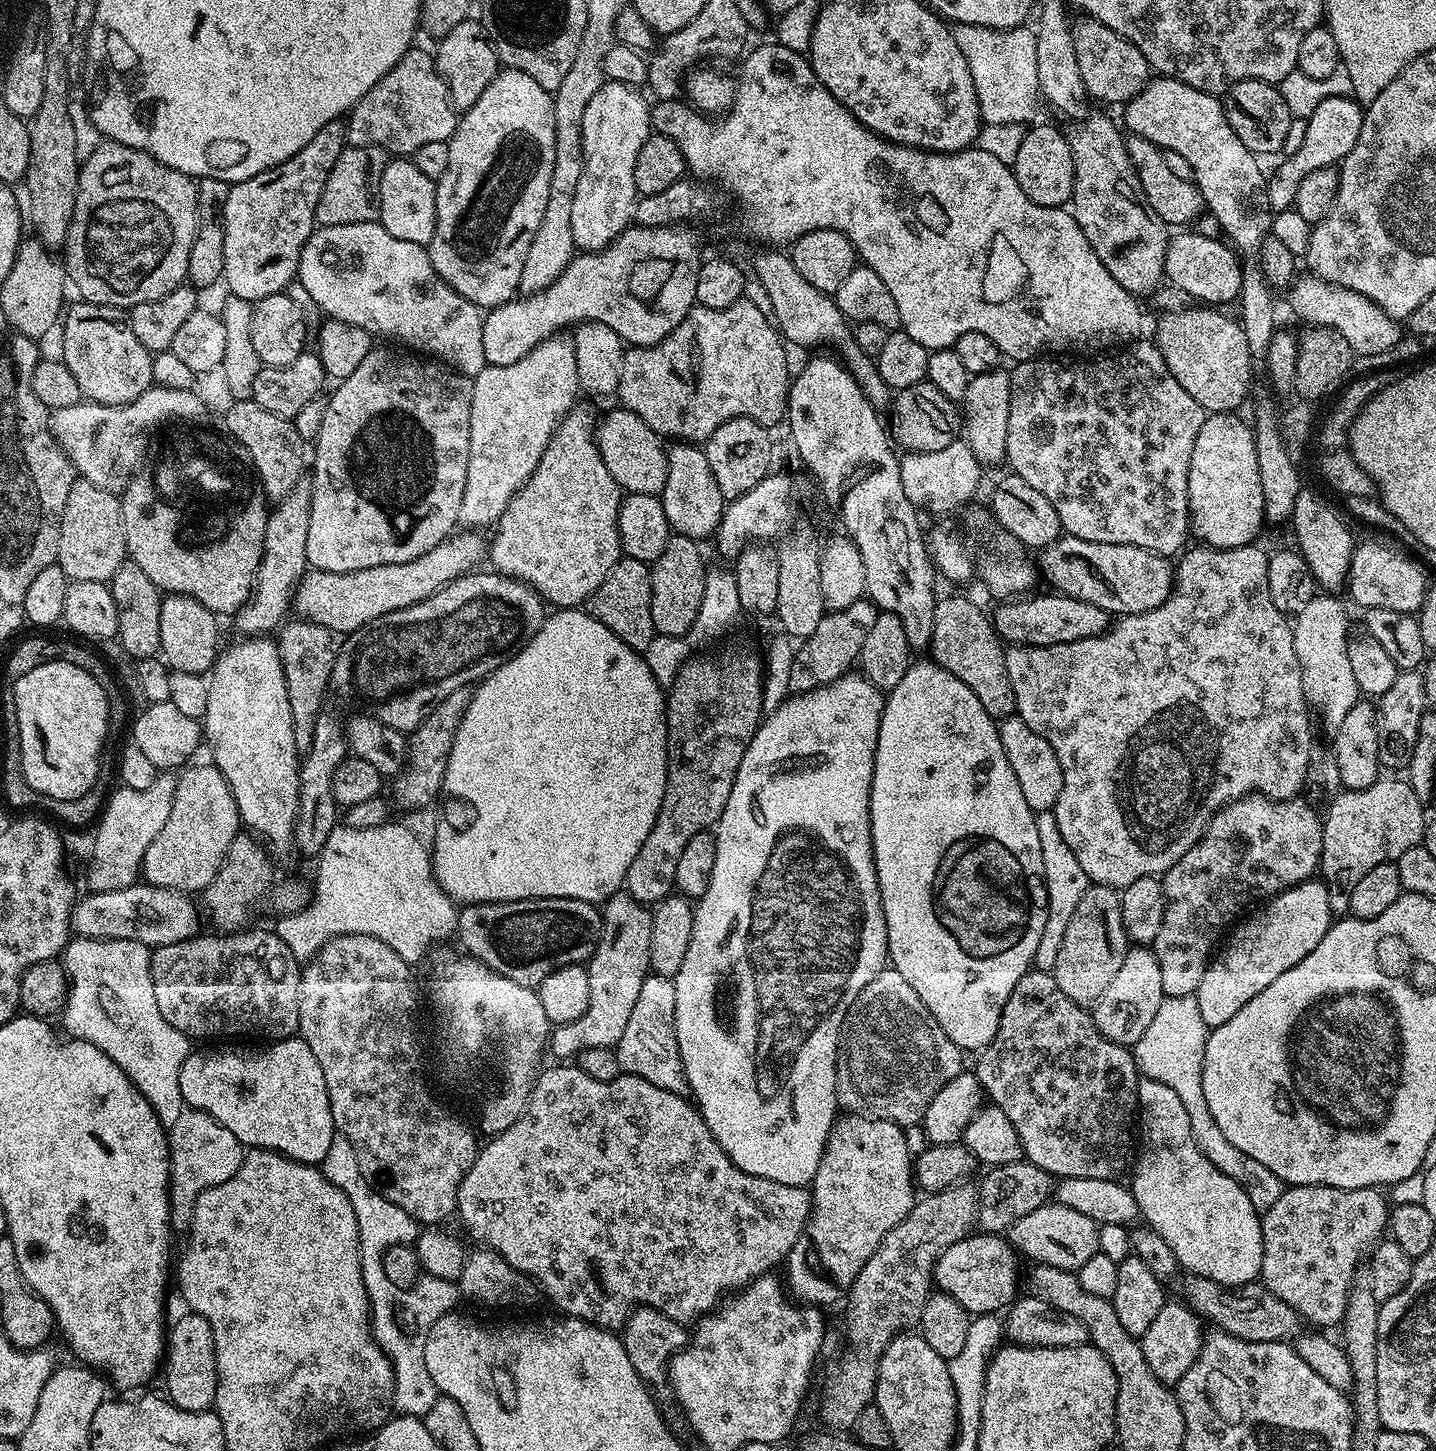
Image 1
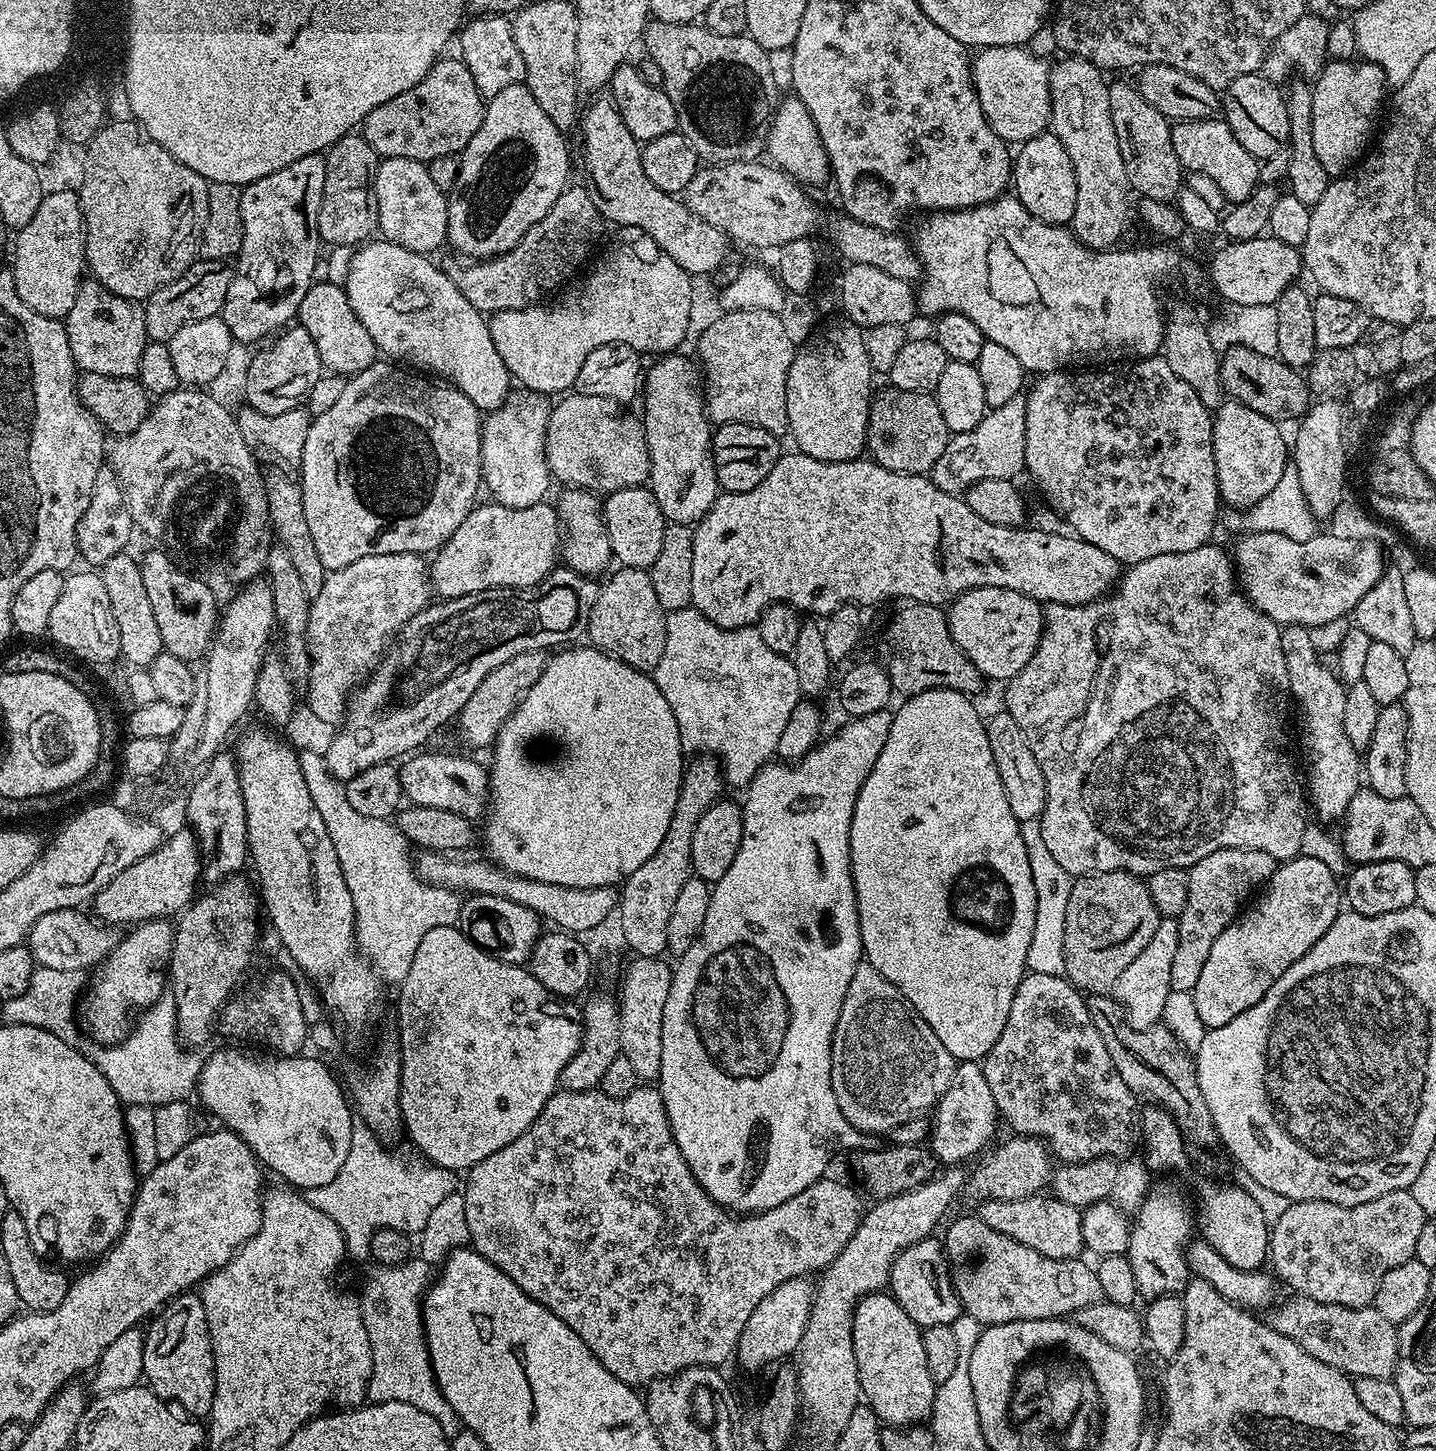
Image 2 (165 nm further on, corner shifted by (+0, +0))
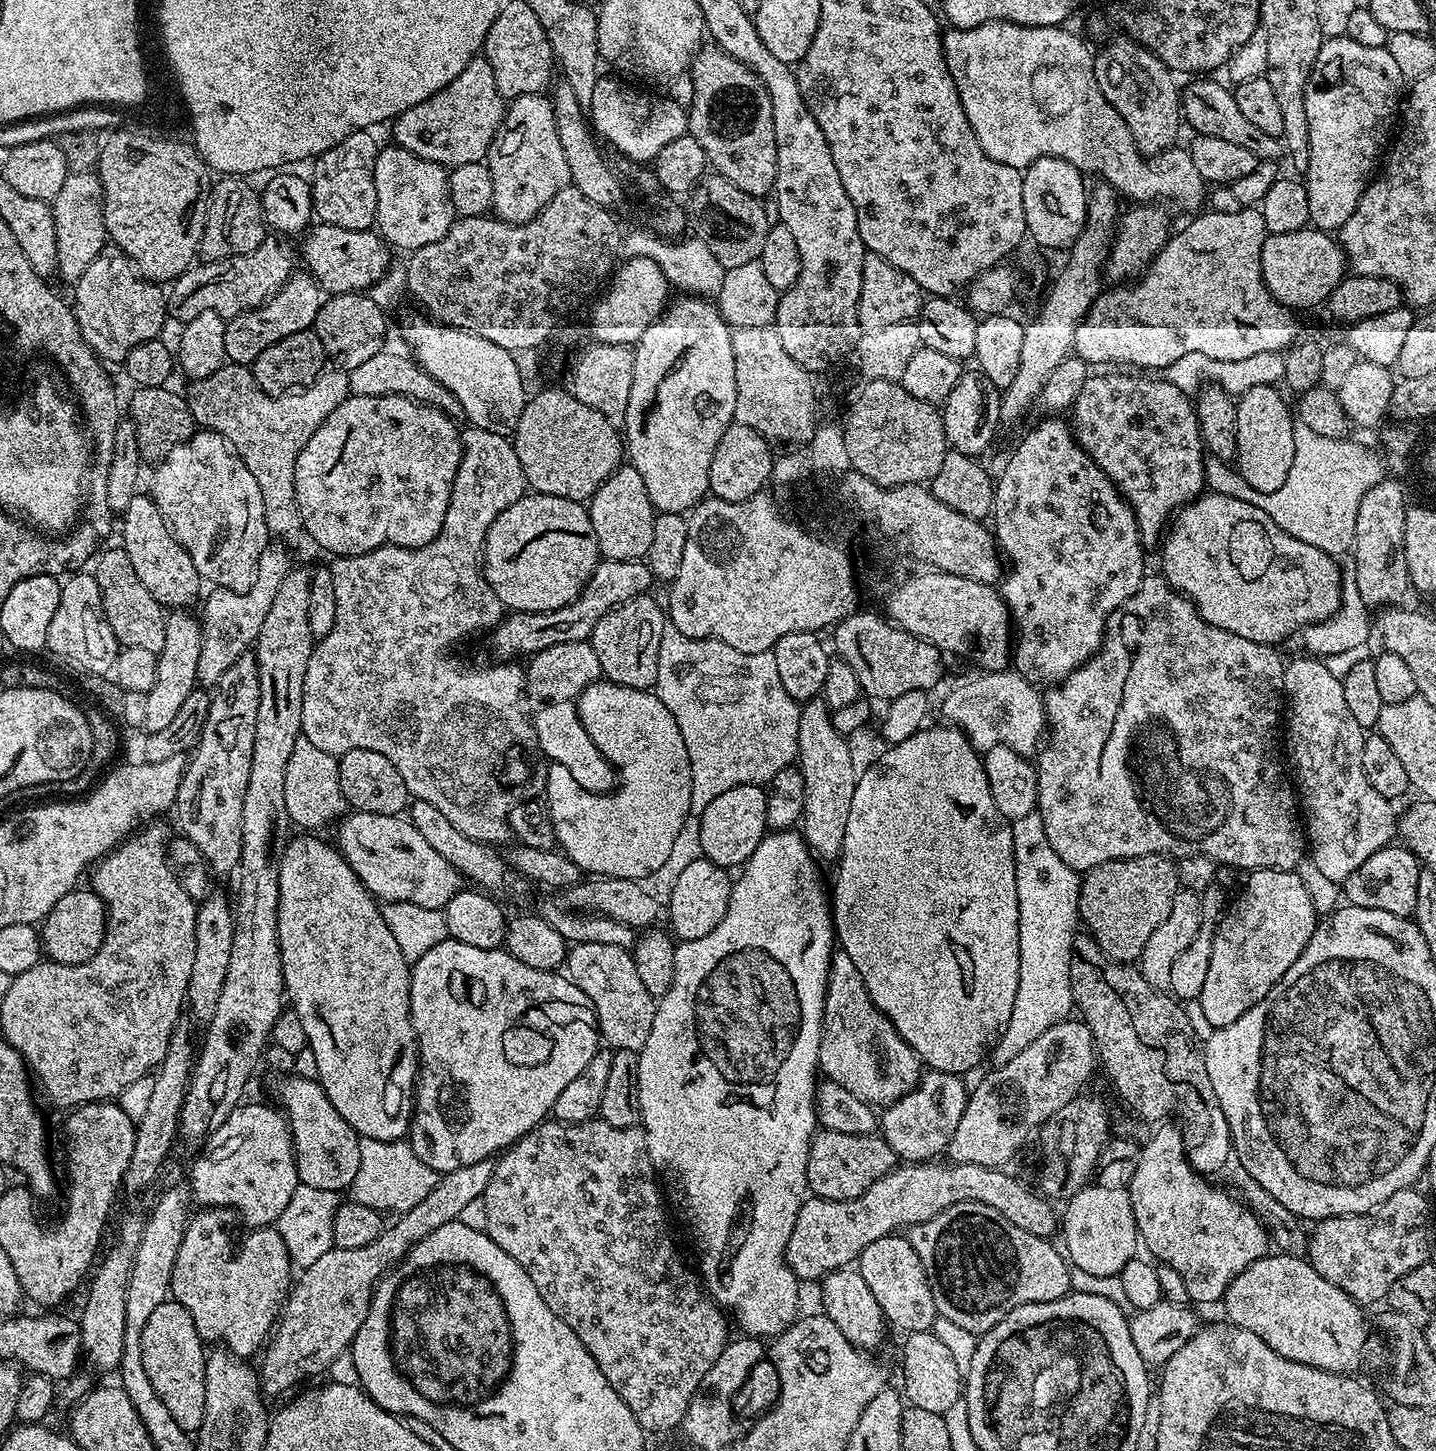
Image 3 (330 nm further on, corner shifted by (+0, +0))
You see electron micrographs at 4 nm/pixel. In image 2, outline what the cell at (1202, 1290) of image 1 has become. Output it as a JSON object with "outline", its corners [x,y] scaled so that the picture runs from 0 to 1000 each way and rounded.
{"outline":[[[900,892],[899,895],[884,901],[882,911],[885,915],[890,917],[890,919],[898,922],[898,925],[904,925],[904,928],[907,928],[907,930],[909,930],[912,936],[918,936],[918,939],[929,941],[939,950],[962,950],[969,949],[971,946],[975,919],[973,913],[962,908],[958,901],[941,901],[903,892]]]}

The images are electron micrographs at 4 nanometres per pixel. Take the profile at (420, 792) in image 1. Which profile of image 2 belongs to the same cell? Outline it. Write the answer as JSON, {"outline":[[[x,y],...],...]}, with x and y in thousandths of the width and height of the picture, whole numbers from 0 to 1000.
{"outline":[[[381,449],[367,449],[360,451],[359,453],[355,453],[355,456],[350,456],[350,459],[341,462],[341,465],[338,465],[338,467],[336,467],[333,476],[330,476],[327,484],[325,484],[325,487],[322,487],[319,494],[321,509],[331,516],[337,516],[339,513],[341,515],[348,505],[348,502],[352,498],[352,495],[356,493],[359,486],[367,480],[369,473],[372,473],[372,470],[377,465],[382,454]]]}

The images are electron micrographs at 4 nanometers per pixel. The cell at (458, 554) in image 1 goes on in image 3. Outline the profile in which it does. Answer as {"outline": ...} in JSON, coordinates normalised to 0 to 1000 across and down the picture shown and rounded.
{"outline":[[[370,339],[347,354],[338,368],[336,391],[352,420],[382,422],[404,411],[419,385],[412,358],[405,345]]]}

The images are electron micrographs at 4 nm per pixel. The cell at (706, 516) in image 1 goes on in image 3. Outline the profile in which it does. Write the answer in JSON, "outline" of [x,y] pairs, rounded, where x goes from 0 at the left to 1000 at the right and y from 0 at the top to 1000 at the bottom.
{"outline":[[[481,203],[469,206],[462,213],[460,220],[452,225],[447,230],[447,233],[442,238],[442,264],[439,265],[439,277],[436,279],[436,285],[433,293],[433,300],[436,304],[436,314],[440,323],[447,327],[447,332],[450,332],[450,340],[453,340],[453,346],[458,354],[472,353],[481,354],[482,351],[494,341],[493,333],[494,332],[494,318],[497,316],[497,310],[500,307],[500,302],[506,299],[506,296],[511,291],[513,286],[513,247],[511,247],[511,236],[510,235],[510,227],[503,219],[501,213],[495,206],[488,205]]]}

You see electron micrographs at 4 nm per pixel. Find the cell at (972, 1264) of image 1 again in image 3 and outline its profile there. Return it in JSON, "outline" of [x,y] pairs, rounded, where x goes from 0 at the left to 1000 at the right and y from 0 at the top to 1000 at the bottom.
{"outline":[[[622,850],[611,853],[611,856],[606,856],[606,859],[600,861],[597,876],[600,881],[603,881],[603,886],[606,886],[609,895],[611,895],[611,900],[614,900],[616,909],[620,915],[622,912],[627,915],[630,919],[646,918],[650,915],[653,905],[649,885],[632,851]]]}

